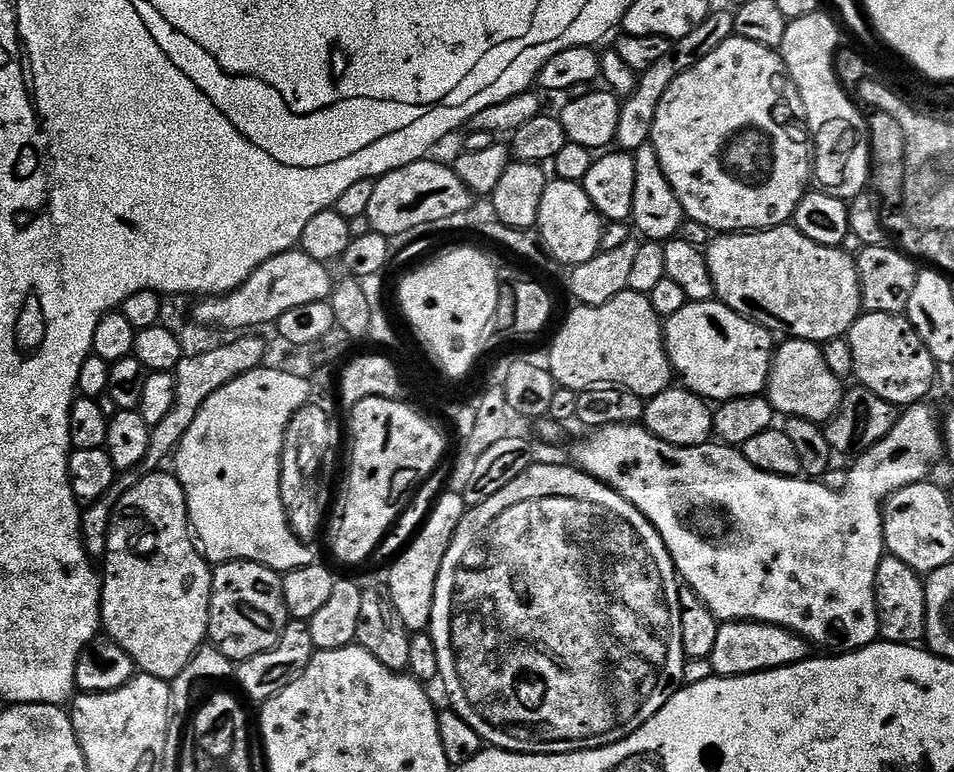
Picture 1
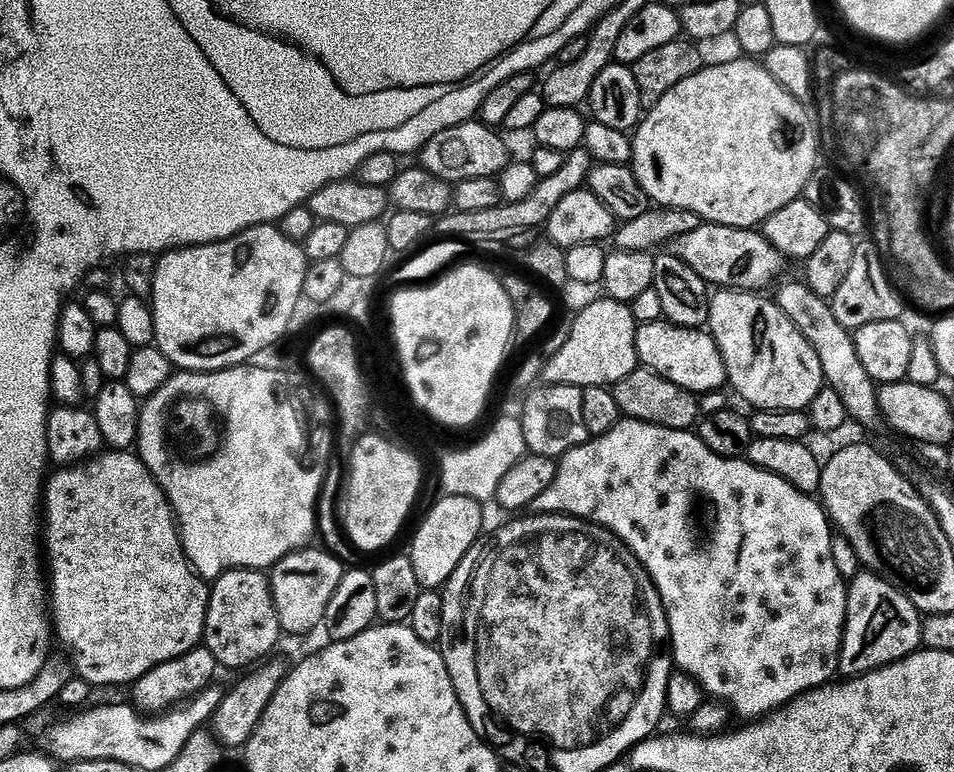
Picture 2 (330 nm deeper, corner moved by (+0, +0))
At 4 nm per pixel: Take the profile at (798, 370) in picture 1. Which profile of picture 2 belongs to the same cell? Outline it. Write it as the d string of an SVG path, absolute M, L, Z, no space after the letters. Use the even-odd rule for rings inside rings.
M720 290L711 297L708 305L710 335L716 340L718 350L728 371L728 384L742 399L756 410L766 412L802 412L807 410L825 388L822 362L814 354L814 346L802 338L802 334L786 318L775 299L764 297L760 292Z

